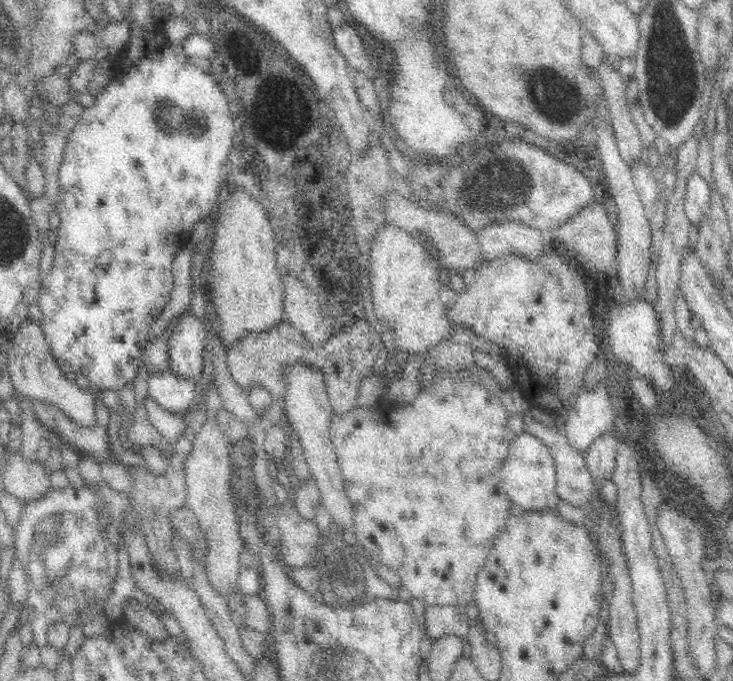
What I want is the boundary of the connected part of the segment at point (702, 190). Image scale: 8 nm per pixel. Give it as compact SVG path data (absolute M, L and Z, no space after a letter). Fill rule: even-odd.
M695 168L690 172L685 184L683 200L683 207L689 222L694 222L694 224L700 222L700 218L708 212L709 198L710 187Z

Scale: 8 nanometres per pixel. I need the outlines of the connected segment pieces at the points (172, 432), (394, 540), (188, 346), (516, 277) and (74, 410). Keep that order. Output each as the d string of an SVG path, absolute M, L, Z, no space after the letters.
M150 396L146 397L144 404L148 421L160 436L161 442L164 442L165 446L172 447L186 429L184 417L182 414L162 409Z
M469 370L434 374L433 382L429 387L422 389L410 404L396 410L392 408L386 416L380 416L380 408L366 410L356 408L332 419L332 445L335 449L337 464L341 471L344 491L354 512L352 523L353 536L357 547L363 555L370 556L375 562L394 570L400 579L401 587L408 589L411 597L417 598L424 605L444 604L465 606L472 603L472 596L476 585L478 572L494 546L497 535L506 524L508 516L508 498L504 490L498 490L500 472L508 455L510 444L515 440L515 435L508 428L509 414L506 412L502 401L488 392L488 389L470 378Z
M185 309L176 315L177 320L168 326L168 366L170 370L182 378L199 380L202 374L202 351L206 345L206 335L202 321L190 310Z
M549 244L549 253L539 261L520 256L502 256L474 271L472 284L465 286L462 292L454 296L452 304L446 306L446 319L450 323L450 330L457 326L466 327L474 330L476 336L486 344L494 343L506 348L505 359L512 368L514 384L524 398L531 405L566 419L576 402L584 370L597 357L601 342L594 331L590 297L586 293L580 269L562 254L560 246Z
M27 317L9 338L7 365L15 390L30 400L48 402L57 406L68 418L80 425L97 424L92 390L83 391L57 363L38 320Z

